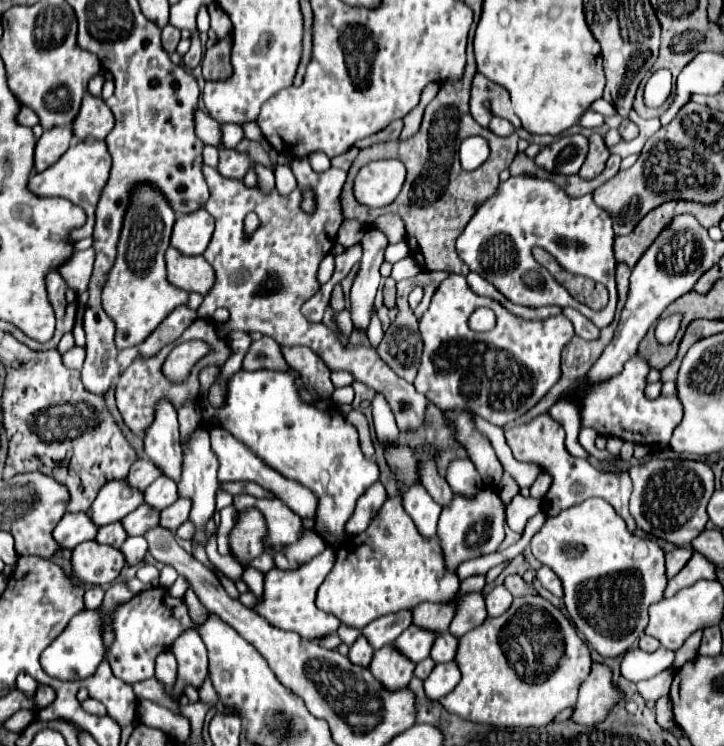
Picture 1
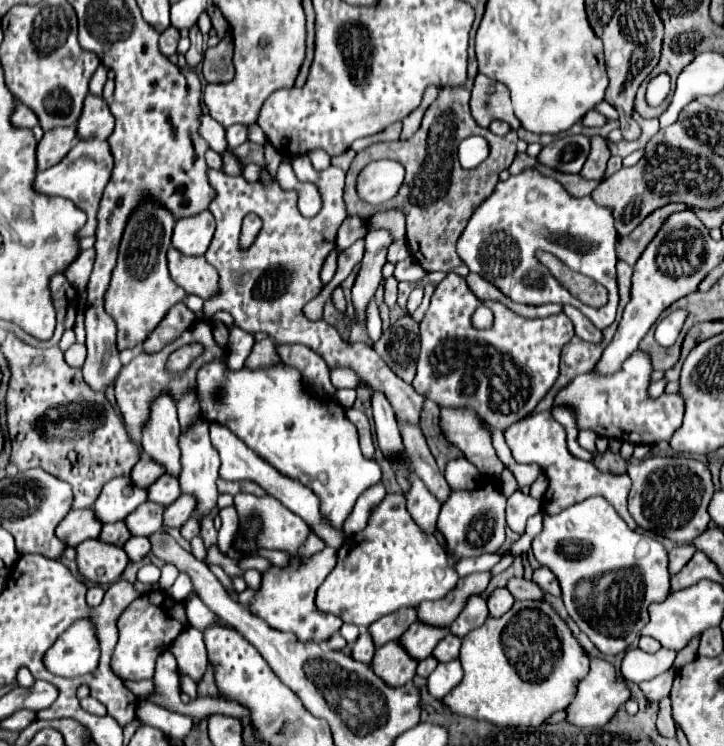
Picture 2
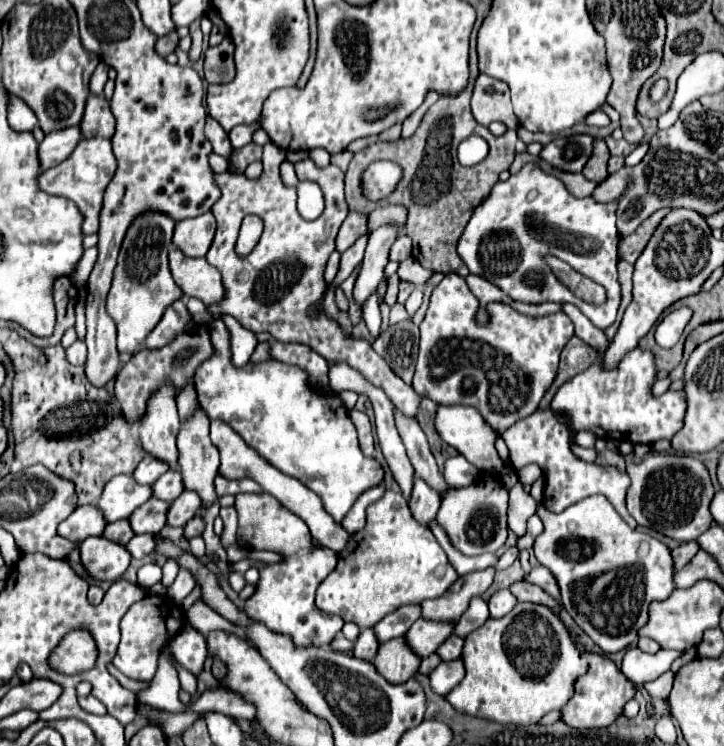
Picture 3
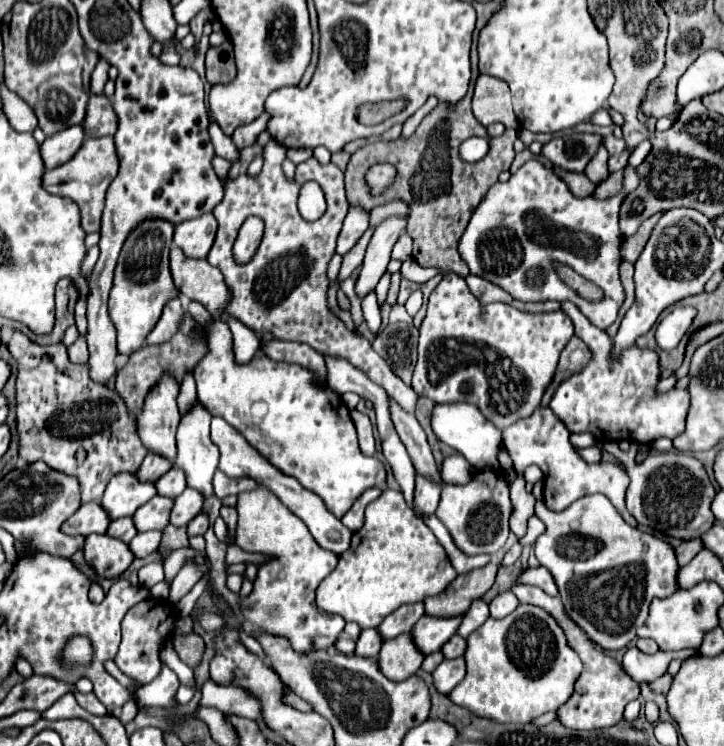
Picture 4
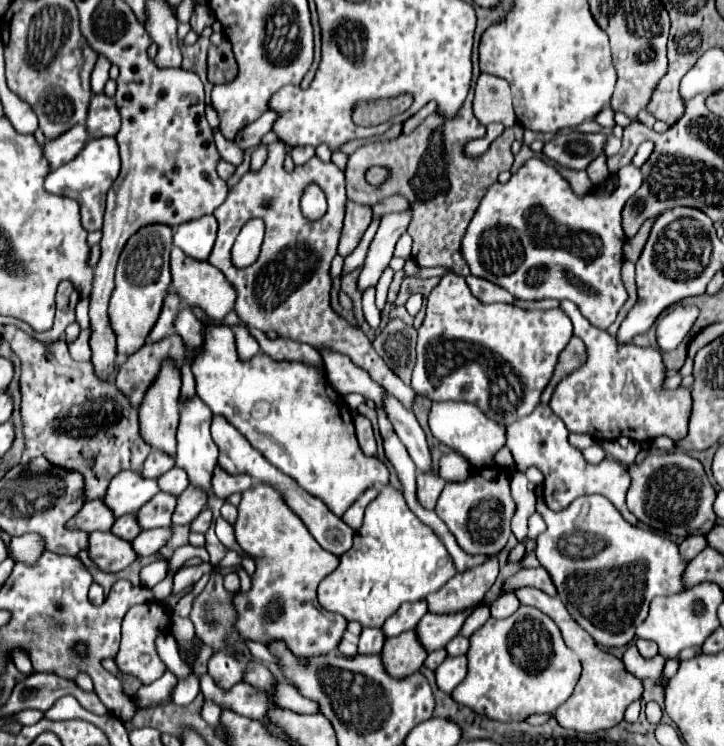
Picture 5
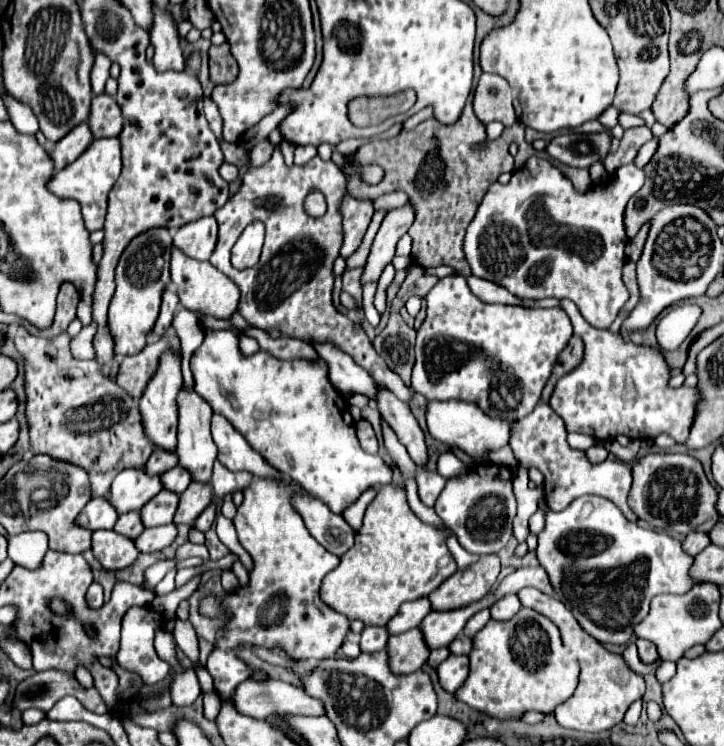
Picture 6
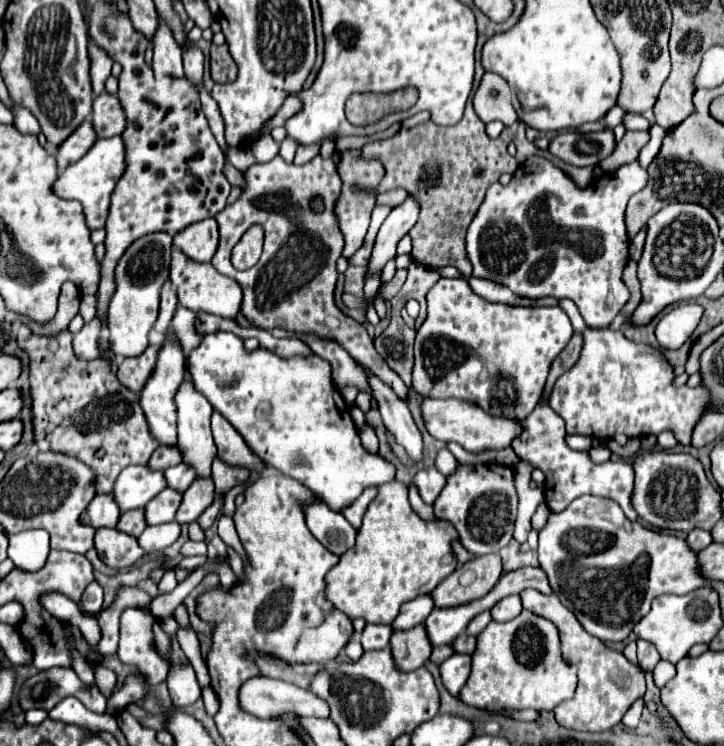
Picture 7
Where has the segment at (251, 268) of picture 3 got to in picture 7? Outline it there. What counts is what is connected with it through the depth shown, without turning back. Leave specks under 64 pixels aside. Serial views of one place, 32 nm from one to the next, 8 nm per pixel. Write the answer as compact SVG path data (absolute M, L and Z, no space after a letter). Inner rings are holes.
M274 156L266 164L256 164L246 170L246 186L236 202L228 204L216 214L220 226L220 244L212 256L212 264L218 272L234 278L242 288L242 316L264 330L284 328L296 334L316 334L324 340L338 342L358 364L388 384L398 398L408 398L408 388L400 376L388 368L382 356L376 352L366 328L352 318L344 316L334 304L336 288L336 260L342 256L344 238L336 216L336 202L340 198L342 178L332 160L320 156L312 158L304 166L286 164L282 156ZM312 196L324 198L324 212L314 214L308 208ZM252 224L264 226L264 250L260 262L244 272L230 264L230 252L240 236Z

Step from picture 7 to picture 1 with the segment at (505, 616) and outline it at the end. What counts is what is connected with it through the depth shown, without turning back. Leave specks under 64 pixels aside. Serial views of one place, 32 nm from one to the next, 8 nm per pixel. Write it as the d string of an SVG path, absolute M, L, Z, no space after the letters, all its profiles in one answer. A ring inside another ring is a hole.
M494 586L486 594L488 616L500 616L500 614L504 614L510 608L510 604L512 604L512 594L504 586Z

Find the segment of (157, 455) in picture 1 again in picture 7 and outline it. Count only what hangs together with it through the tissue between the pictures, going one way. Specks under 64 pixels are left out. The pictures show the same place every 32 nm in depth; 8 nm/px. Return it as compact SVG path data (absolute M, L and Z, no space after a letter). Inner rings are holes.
M166 334L166 342L164 342L164 348L160 350L156 368L154 368L152 376L148 378L144 392L140 394L140 406L144 410L148 430L150 430L152 438L162 446L176 446L176 404L174 404L174 396L176 396L176 390L180 388L182 382L184 382L182 346L174 334Z

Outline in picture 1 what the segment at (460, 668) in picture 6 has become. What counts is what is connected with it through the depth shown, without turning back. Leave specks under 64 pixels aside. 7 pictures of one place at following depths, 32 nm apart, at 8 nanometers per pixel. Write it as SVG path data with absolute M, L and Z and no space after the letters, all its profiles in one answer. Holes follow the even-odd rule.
M456 662L436 664L432 674L424 680L424 692L430 700L440 700L448 692L452 692L458 682L460 682L460 672Z

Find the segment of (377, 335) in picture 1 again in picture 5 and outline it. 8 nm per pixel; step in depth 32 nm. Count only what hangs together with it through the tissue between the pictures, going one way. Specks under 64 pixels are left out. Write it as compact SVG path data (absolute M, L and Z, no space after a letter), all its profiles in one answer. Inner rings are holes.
M374 288L364 292L364 296L362 296L362 310L364 310L364 318L370 324L370 328L376 330L380 326L380 310L376 308L376 302L374 302Z

